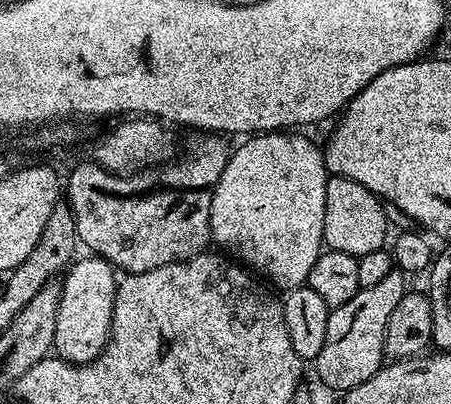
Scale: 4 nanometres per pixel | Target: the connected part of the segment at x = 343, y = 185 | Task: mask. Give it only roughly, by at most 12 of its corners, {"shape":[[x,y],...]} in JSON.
{"shape":[[329,176],[325,246],[357,259],[385,248],[385,202]]}

